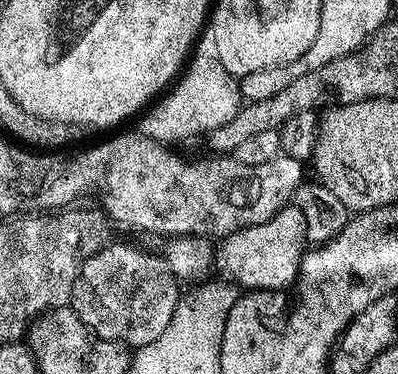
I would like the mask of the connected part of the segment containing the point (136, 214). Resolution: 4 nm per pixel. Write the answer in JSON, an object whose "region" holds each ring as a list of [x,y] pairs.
{"region":[[[140,132],[134,134],[115,134],[112,138],[107,138],[104,142],[99,142],[96,146],[91,146],[79,159],[75,162],[75,190],[79,194],[92,194],[101,207],[102,213],[106,215],[112,223],[120,222],[123,226],[132,226],[135,230],[145,230],[149,234],[167,234],[166,236],[194,236],[196,238],[206,238],[208,240],[223,240],[228,234],[249,228],[253,224],[265,224],[265,220],[269,220],[280,208],[288,205],[292,199],[295,189],[304,181],[303,169],[304,163],[293,160],[286,156],[280,156],[266,162],[265,164],[257,164],[250,166],[249,164],[241,164],[236,162],[231,156],[211,156],[208,162],[186,162],[179,154],[174,154],[174,149],[168,148],[160,142],[155,142],[149,136]]]}

